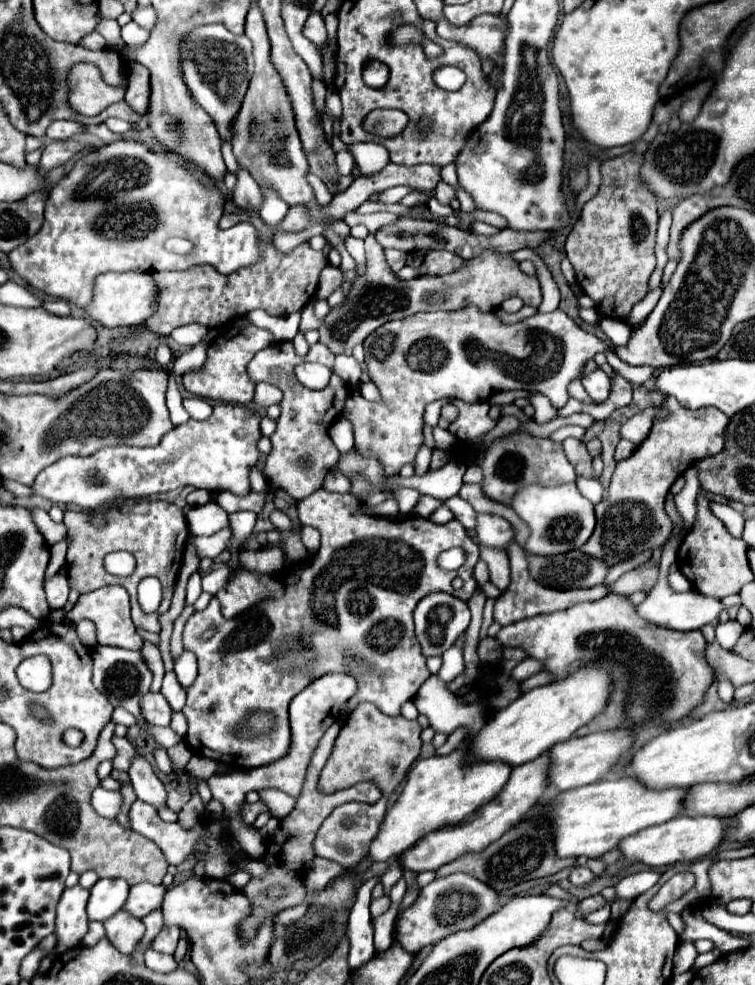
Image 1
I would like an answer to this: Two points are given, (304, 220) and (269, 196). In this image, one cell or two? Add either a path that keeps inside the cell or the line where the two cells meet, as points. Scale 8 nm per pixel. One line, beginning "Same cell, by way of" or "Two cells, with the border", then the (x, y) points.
Two cells, with the border (276, 228), (286, 218), (287, 212), (289, 211), (289, 207)

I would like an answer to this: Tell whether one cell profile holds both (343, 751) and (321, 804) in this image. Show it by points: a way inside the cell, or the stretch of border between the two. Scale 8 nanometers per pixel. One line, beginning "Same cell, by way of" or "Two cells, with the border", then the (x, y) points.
Two cells, with the border (341, 725), (332, 754), (320, 773), (317, 788), (322, 793), (332, 794), (339, 790), (348, 789), (348, 787), (357, 785), (362, 781), (374, 782)

